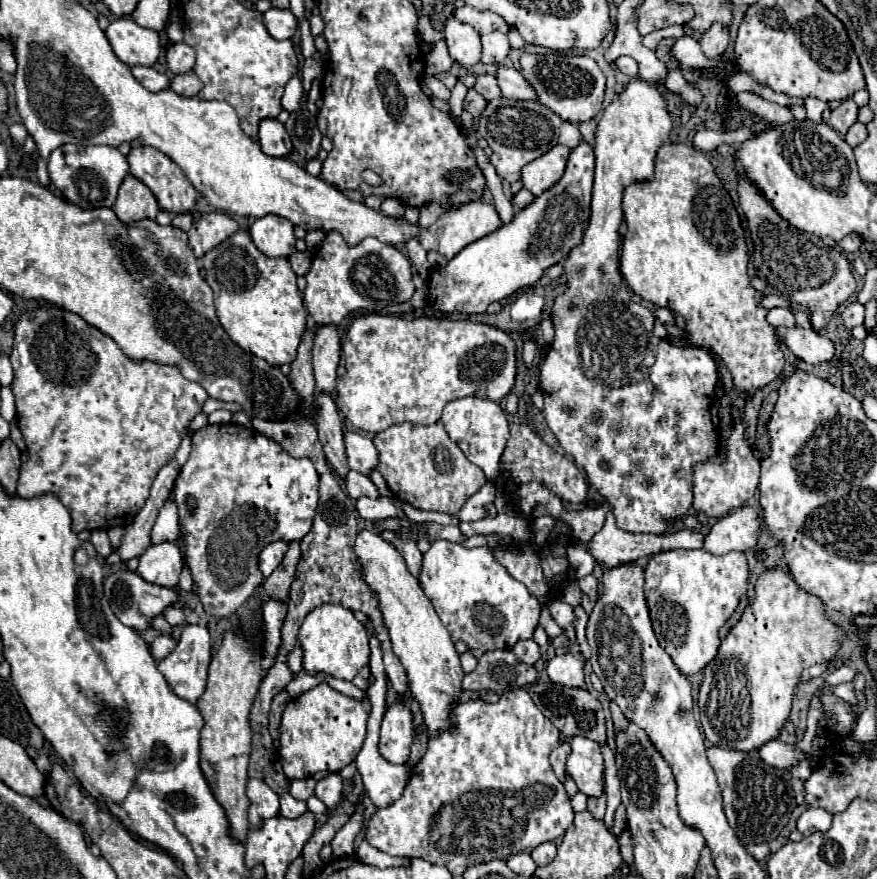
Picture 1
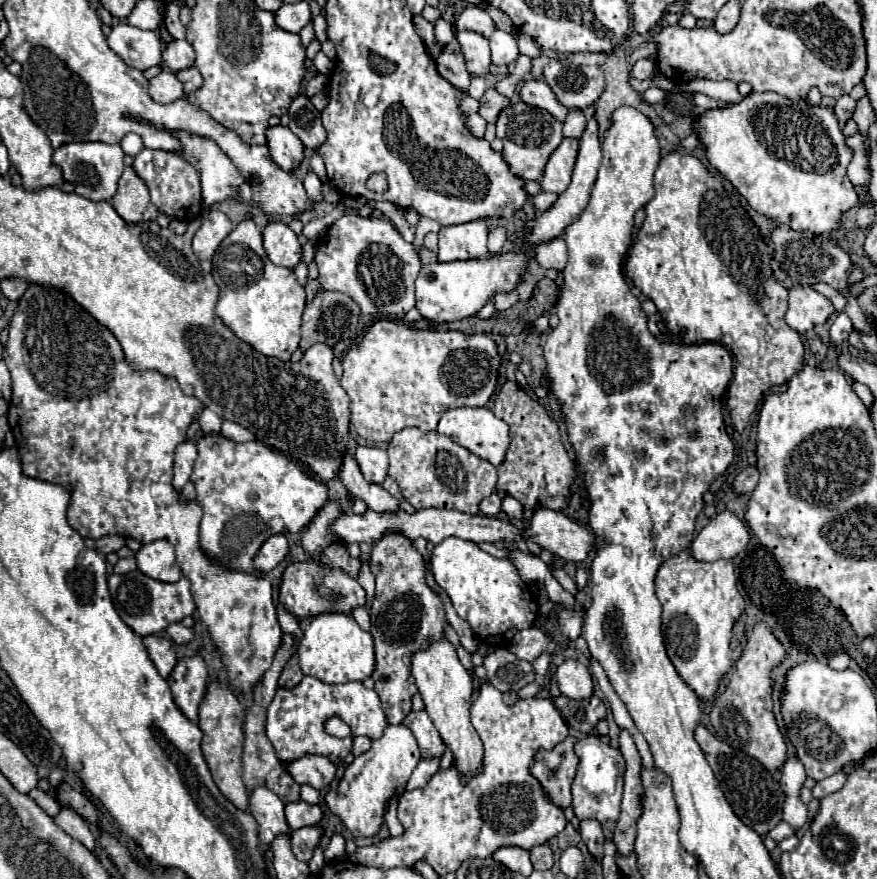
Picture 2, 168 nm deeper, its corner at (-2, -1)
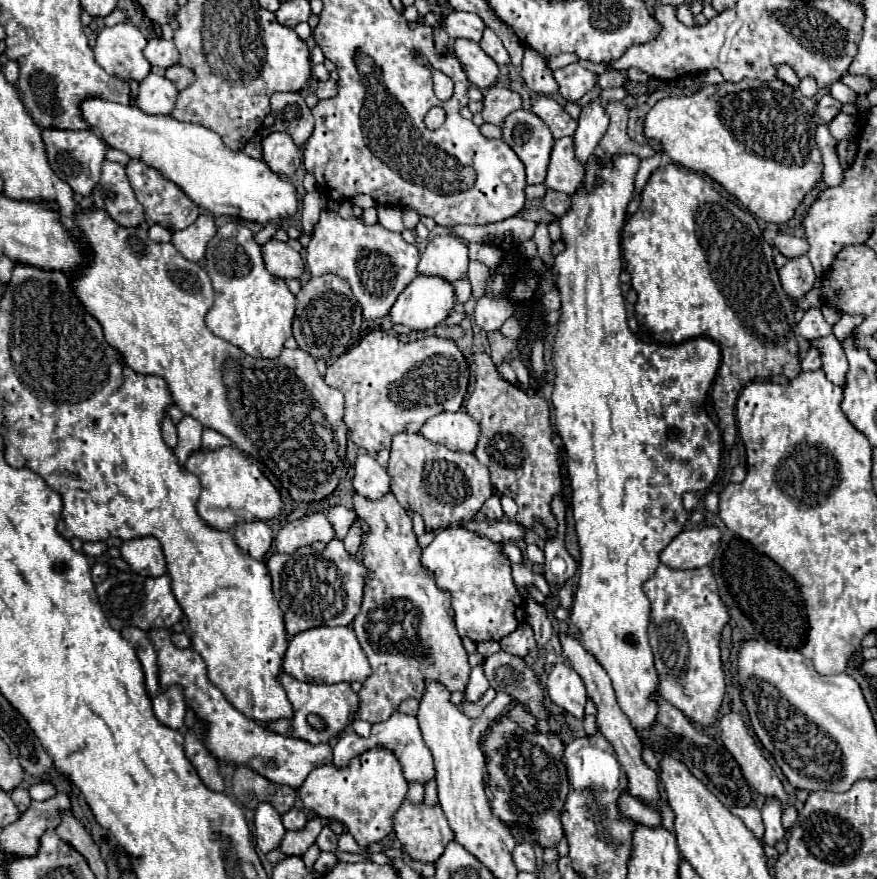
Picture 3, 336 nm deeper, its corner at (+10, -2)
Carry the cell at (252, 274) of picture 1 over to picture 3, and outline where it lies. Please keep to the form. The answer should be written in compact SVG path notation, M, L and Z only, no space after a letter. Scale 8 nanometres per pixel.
M230 221L218 229L216 237L208 243L206 271L208 271L214 291L216 291L214 307L206 315L208 329L216 337L222 337L224 341L236 345L250 357L276 359L280 355L280 351L284 349L284 341L288 337L292 337L292 319L294 319L294 309L296 309L296 297L290 293L284 279L268 273L268 269L264 267L264 261L262 261L262 249L254 241L252 231L244 223Z

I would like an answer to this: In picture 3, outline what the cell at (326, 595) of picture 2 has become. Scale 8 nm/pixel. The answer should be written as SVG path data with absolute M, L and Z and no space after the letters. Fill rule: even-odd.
M338 505L328 511L328 521L334 529L334 541L330 541L322 553L312 547L302 547L292 555L272 553L266 557L266 567L272 575L272 591L280 603L280 609L284 611L286 631L290 637L312 627L350 625L360 613L368 569L344 549L344 537L354 519L356 515L352 509ZM298 609L300 613L292 613Z

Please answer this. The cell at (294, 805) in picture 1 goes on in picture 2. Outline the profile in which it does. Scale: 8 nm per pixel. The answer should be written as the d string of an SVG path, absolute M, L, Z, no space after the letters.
M302 800L286 806L286 820L288 820L290 830L314 826L314 824L320 822L320 818L322 818L320 806L312 806L312 804L306 804Z

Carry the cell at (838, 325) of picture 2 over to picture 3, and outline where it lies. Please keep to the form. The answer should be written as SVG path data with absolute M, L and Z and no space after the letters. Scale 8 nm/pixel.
M812 347L812 349L808 351L808 355L806 355L806 359L802 361L802 371L816 371L816 369L820 369L820 367L822 367L820 355L818 355L818 351Z

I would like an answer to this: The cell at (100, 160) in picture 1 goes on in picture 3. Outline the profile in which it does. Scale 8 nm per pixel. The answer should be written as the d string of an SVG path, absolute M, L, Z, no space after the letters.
M42 129L42 139L46 145L46 153L48 153L48 161L52 171L66 181L74 193L80 195L90 195L90 191L96 187L98 179L100 179L100 167L102 161L106 159L106 143L98 137L96 131L92 129L76 129L76 131L68 131L68 129Z

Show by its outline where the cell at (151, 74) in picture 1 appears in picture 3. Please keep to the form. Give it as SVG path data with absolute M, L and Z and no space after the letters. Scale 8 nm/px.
M150 73L140 83L136 105L138 105L138 109L142 109L144 113L150 113L150 115L158 115L158 113L170 115L174 109L176 97L178 97L178 89L170 79Z

